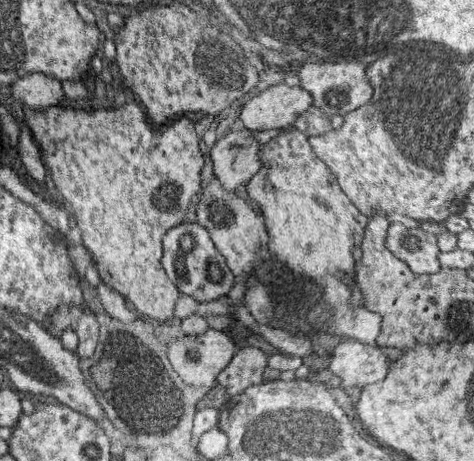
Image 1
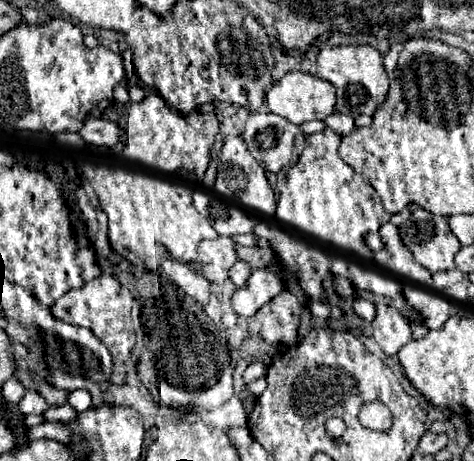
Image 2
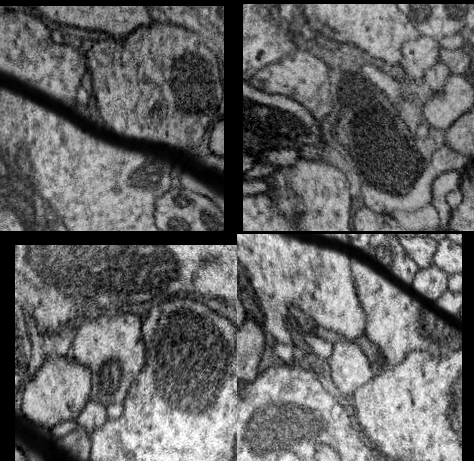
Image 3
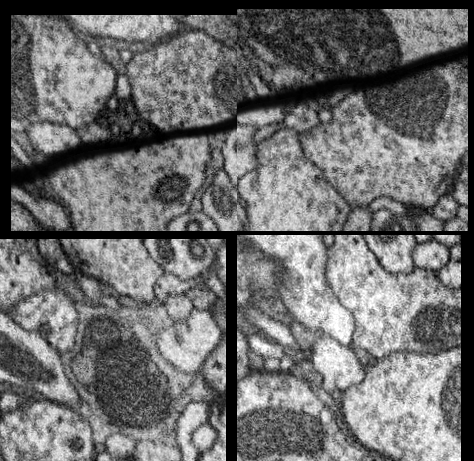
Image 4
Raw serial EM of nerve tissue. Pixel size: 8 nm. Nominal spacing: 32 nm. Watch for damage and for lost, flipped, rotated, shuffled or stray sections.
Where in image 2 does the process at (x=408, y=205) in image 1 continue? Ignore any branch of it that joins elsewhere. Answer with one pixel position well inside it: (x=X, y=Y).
(x=430, y=144)

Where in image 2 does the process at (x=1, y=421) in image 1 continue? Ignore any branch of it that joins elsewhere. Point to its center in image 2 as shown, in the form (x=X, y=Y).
(x=33, y=403)

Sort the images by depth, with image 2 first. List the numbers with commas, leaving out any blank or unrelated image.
2, 3, 4, 1

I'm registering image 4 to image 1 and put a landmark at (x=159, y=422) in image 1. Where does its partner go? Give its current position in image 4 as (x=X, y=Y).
(x=144, y=412)

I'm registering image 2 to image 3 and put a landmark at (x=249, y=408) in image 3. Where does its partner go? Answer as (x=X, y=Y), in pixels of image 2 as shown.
(x=294, y=370)

